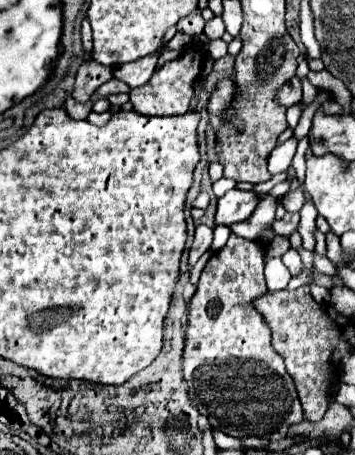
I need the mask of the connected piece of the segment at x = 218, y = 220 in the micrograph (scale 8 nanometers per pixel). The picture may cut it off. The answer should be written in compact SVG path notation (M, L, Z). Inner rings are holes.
M229 190L223 198L217 202L217 214L215 214L215 226L231 226L233 222L243 222L251 216L255 210L259 198L253 192L243 190Z

